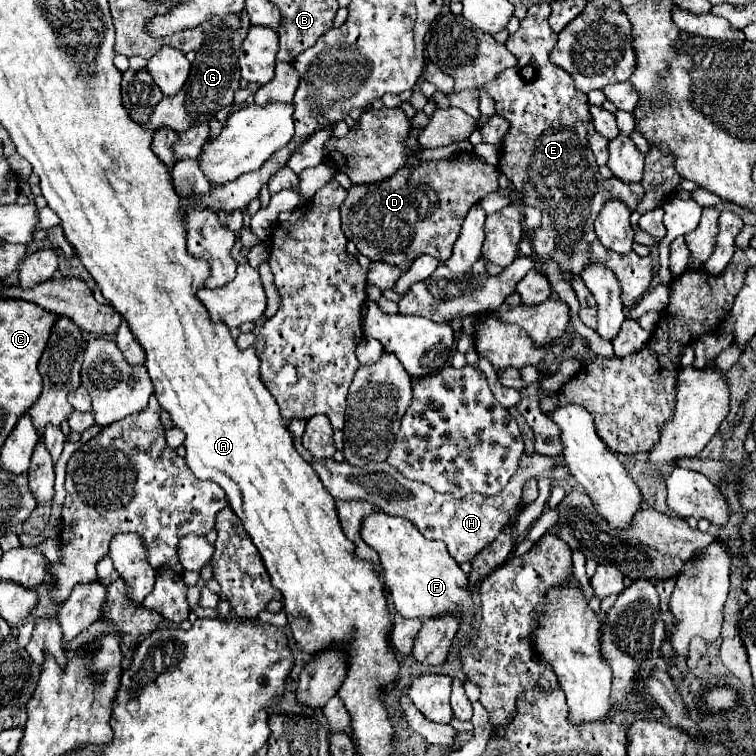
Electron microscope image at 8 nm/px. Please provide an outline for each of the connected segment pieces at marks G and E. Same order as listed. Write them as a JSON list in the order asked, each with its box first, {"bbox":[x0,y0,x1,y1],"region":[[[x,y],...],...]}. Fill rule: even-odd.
[{"bbox":[148,10,250,134],"region":[[[242,10],[238,30],[230,30],[228,26],[216,26],[214,30],[204,34],[202,46],[196,52],[196,60],[192,62],[192,70],[190,70],[190,76],[188,76],[184,88],[176,96],[172,96],[172,98],[164,96],[160,100],[154,114],[150,116],[150,124],[148,124],[150,130],[166,126],[166,128],[172,128],[178,134],[182,134],[196,124],[208,124],[216,116],[218,110],[232,104],[234,92],[240,88],[238,52],[246,38],[248,28],[250,28],[250,20],[248,20],[246,10]]]},{"bbox":[484,4,652,308],"region":[[[534,4],[528,16],[520,20],[516,34],[508,36],[506,48],[518,58],[514,68],[508,68],[488,82],[484,88],[496,102],[496,114],[510,122],[510,130],[502,142],[500,170],[514,184],[522,202],[542,212],[542,226],[532,234],[532,246],[538,258],[552,258],[566,280],[592,262],[606,264],[622,286],[622,302],[632,308],[652,282],[652,258],[642,258],[636,252],[618,254],[600,244],[594,232],[594,220],[608,200],[622,200],[630,210],[636,210],[644,198],[642,184],[628,184],[616,178],[604,178],[598,172],[596,158],[590,150],[588,138],[594,134],[588,112],[586,94],[578,92],[572,76],[550,62],[550,52],[558,34],[548,24],[550,4]],[[524,66],[534,68],[534,78],[528,82],[520,76]]]}]

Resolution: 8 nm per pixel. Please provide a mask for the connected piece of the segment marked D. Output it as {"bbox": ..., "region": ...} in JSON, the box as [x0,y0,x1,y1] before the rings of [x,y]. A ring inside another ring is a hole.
{"bbox":[342,152,498,272],"region":[[[472,152],[440,162],[422,162],[416,168],[404,166],[380,184],[362,184],[348,190],[342,202],[342,230],[356,244],[358,252],[370,260],[384,260],[408,272],[412,262],[422,254],[448,260],[468,208],[496,190],[498,168]]]}

